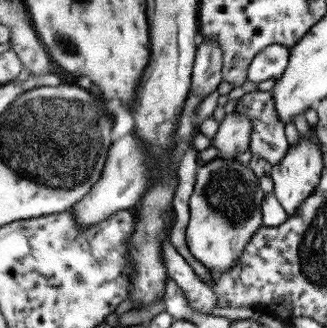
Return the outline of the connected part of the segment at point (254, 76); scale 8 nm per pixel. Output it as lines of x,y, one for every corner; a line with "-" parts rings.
271,44
253,56
246,70
249,82
263,82
263,80
279,80
288,61
289,49
281,45

